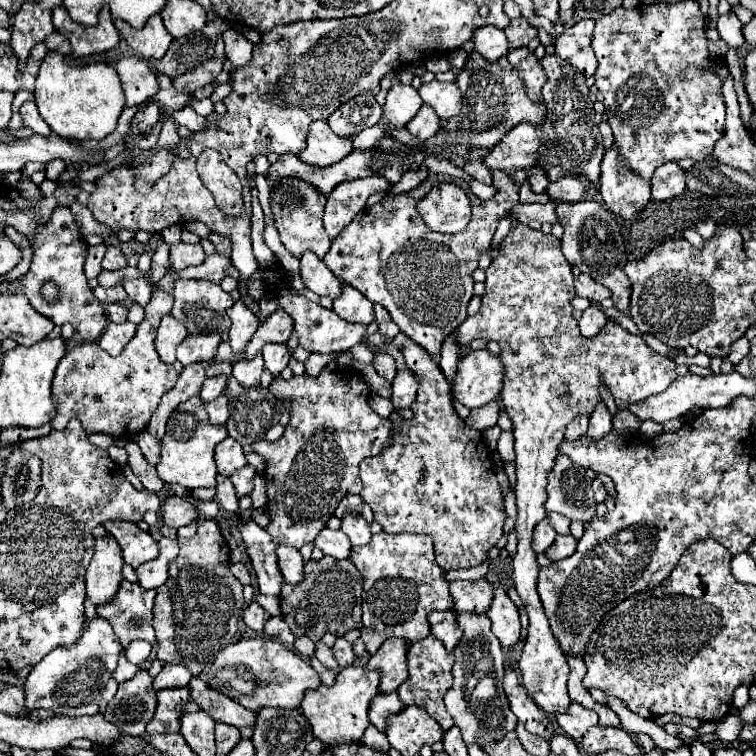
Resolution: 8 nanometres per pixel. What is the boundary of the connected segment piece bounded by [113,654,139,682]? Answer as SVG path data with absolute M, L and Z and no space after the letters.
M121 654L121 656L119 656L119 664L117 664L115 672L113 672L113 678L115 678L117 682L125 682L125 680L129 680L137 670L139 670L139 666L127 662L125 654Z

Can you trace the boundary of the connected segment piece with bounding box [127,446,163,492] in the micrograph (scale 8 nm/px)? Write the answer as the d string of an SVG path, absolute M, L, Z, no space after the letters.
M127 446L127 454L129 454L129 466L133 470L133 474L143 482L145 490L151 490L151 492L161 492L163 488L163 482L159 482L157 478L157 472L155 472L155 466L149 464L145 460L145 456L141 454L141 450L135 446Z

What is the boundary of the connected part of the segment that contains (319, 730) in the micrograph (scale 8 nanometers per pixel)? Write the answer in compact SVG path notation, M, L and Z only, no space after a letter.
M347 666L337 674L335 684L331 688L327 688L323 684L315 692L309 690L305 694L299 710L309 720L313 736L319 738L325 746L359 742L363 738L367 724L369 724L367 710L369 710L369 702L373 700L373 696L377 696L377 686L379 686L379 672L377 670L369 672L361 666Z

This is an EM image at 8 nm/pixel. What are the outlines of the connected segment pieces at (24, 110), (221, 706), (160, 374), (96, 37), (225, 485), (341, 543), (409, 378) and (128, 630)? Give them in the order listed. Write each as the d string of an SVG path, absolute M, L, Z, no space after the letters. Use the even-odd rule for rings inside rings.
M27 100L21 108L19 108L19 114L23 116L23 122L25 126L29 126L35 134L51 134L51 128L47 126L47 122L41 118L37 106L33 100Z
M191 678L189 690L191 690L191 700L201 710L205 710L215 722L223 722L223 724L229 724L235 728L255 724L255 714L251 714L251 710L243 710L243 706L239 706L237 702L231 702L231 698L215 692L201 678Z
M221 254L207 256L199 266L185 268L181 272L167 272L155 286L149 304L145 306L145 318L137 326L133 340L125 346L119 356L109 356L95 342L73 346L65 358L59 362L55 380L53 380L53 398L57 404L57 416L51 426L55 430L65 430L71 418L81 420L87 434L105 432L113 438L131 440L135 434L143 432L151 414L157 410L161 396L169 392L177 382L177 372L171 364L161 362L159 354L155 354L155 330L161 318L173 306L173 286L177 278L197 278L209 282L221 282L225 276L225 268L231 262Z
M59 6L53 10L53 26L59 34L63 34L71 42L73 58L101 54L105 50L111 50L119 42L119 30L115 28L107 6L99 14L99 24L91 28L75 24L67 10Z
M217 476L217 486L215 488L217 488L219 506L229 514L237 514L239 512L239 498L235 494L235 488L233 488L231 480Z
M323 528L321 534L315 540L315 546L321 548L323 554L333 556L337 560L345 560L351 554L351 542L349 542L349 538L341 530Z
M389 344L389 352L395 362L397 362L397 376L395 376L395 382L393 382L393 406L395 408L407 408L411 406L411 402L415 400L415 394L417 394L417 388L419 388L419 380L417 376L413 374L413 370L407 368L405 364L405 358L401 354L401 350L393 344Z
M125 584L123 590L119 586L115 598L107 604L97 606L97 614L109 620L115 636L121 646L127 648L133 640L147 640L155 644L155 630L151 626L153 618L153 598L155 590L143 590L139 584ZM133 618L139 618L139 626L129 626Z

